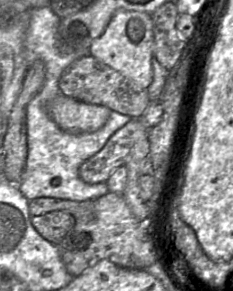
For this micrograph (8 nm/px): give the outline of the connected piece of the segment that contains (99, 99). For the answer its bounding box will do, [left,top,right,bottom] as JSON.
[59,53,150,118]

